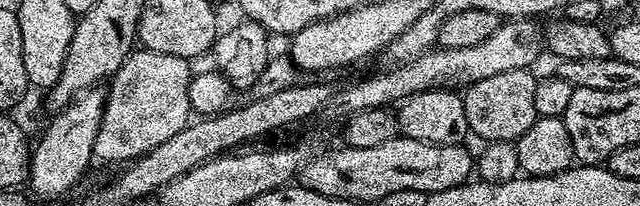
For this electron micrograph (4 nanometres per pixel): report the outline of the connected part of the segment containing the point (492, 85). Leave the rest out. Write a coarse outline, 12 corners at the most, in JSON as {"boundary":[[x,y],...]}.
{"boundary":[[530,69],[469,84],[470,135],[509,143],[528,133],[538,79]]}

